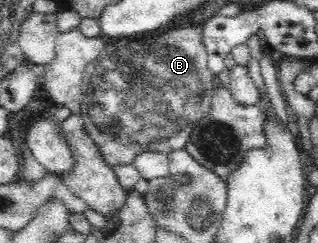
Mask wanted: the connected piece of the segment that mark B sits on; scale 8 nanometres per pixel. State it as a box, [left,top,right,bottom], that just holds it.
[80,26,216,167]

